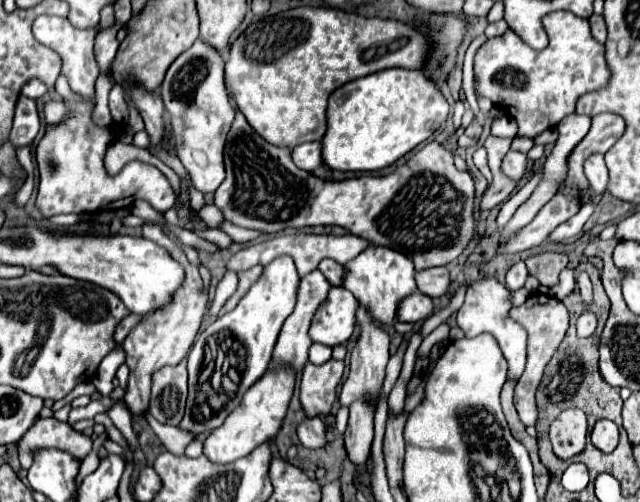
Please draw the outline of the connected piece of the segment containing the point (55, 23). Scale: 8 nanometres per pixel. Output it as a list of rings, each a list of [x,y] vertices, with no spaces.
[[[40,16],[34,22],[36,40],[50,46],[52,50],[56,50],[60,54],[60,58],[62,58],[62,72],[60,74],[68,78],[70,88],[74,92],[88,96],[88,98],[94,98],[94,84],[100,74],[98,62],[94,58],[94,38],[98,32],[100,32],[100,24],[88,28],[88,30],[80,30],[80,28],[74,28],[66,18],[60,18],[60,16]]]

